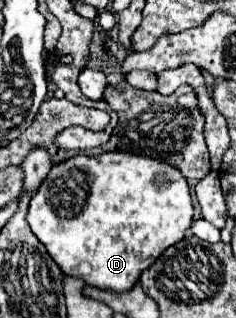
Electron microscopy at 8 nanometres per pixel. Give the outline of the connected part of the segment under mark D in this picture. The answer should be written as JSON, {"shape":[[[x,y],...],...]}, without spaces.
{"shape":[[[104,152],[98,156],[80,154],[54,164],[32,196],[28,210],[32,232],[64,274],[82,278],[96,288],[118,292],[130,290],[140,274],[150,268],[166,248],[178,244],[190,228],[192,218],[192,196],[184,174],[172,164],[128,152]]]}

